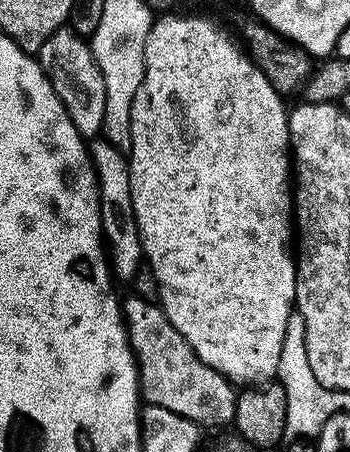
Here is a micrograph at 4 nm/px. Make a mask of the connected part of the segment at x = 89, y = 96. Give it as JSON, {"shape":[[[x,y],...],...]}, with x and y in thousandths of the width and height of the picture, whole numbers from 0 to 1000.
{"shape":[[[186,58],[154,66],[154,75],[120,93],[109,131],[114,153],[154,190],[154,208],[177,217],[177,235],[189,235],[189,252],[200,252],[200,270],[211,270],[231,301],[283,303],[303,261],[303,181],[263,117],[260,95],[226,80],[203,58]]]}

